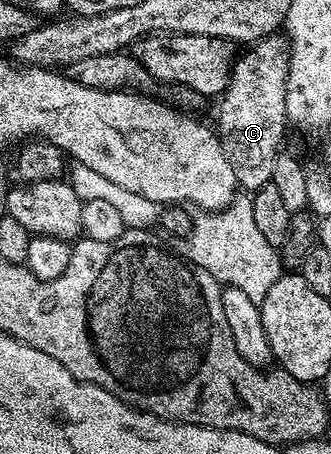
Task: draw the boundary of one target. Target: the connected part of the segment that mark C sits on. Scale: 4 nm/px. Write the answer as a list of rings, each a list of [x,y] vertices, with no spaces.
[[[273,34],[255,40],[245,49],[246,52],[237,57],[230,74],[230,83],[222,93],[218,104],[218,124],[216,131],[218,140],[224,146],[224,154],[228,154],[228,162],[232,162],[232,170],[236,174],[239,185],[246,190],[257,190],[272,181],[272,166],[276,166],[276,158],[283,151],[282,139],[286,136],[286,87],[288,86],[288,66],[290,65],[290,46],[282,34]]]

